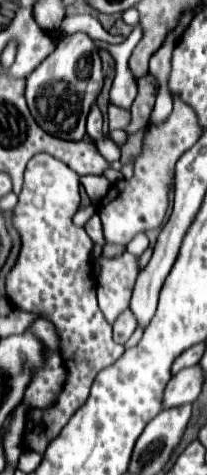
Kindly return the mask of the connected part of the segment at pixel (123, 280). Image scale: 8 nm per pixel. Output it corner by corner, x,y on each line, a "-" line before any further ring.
123,253
111,259
99,255
95,263
95,275
99,283
97,285
99,309
103,311
105,319
113,323
117,315
129,307
131,291
139,275
137,257
133,257
131,253

